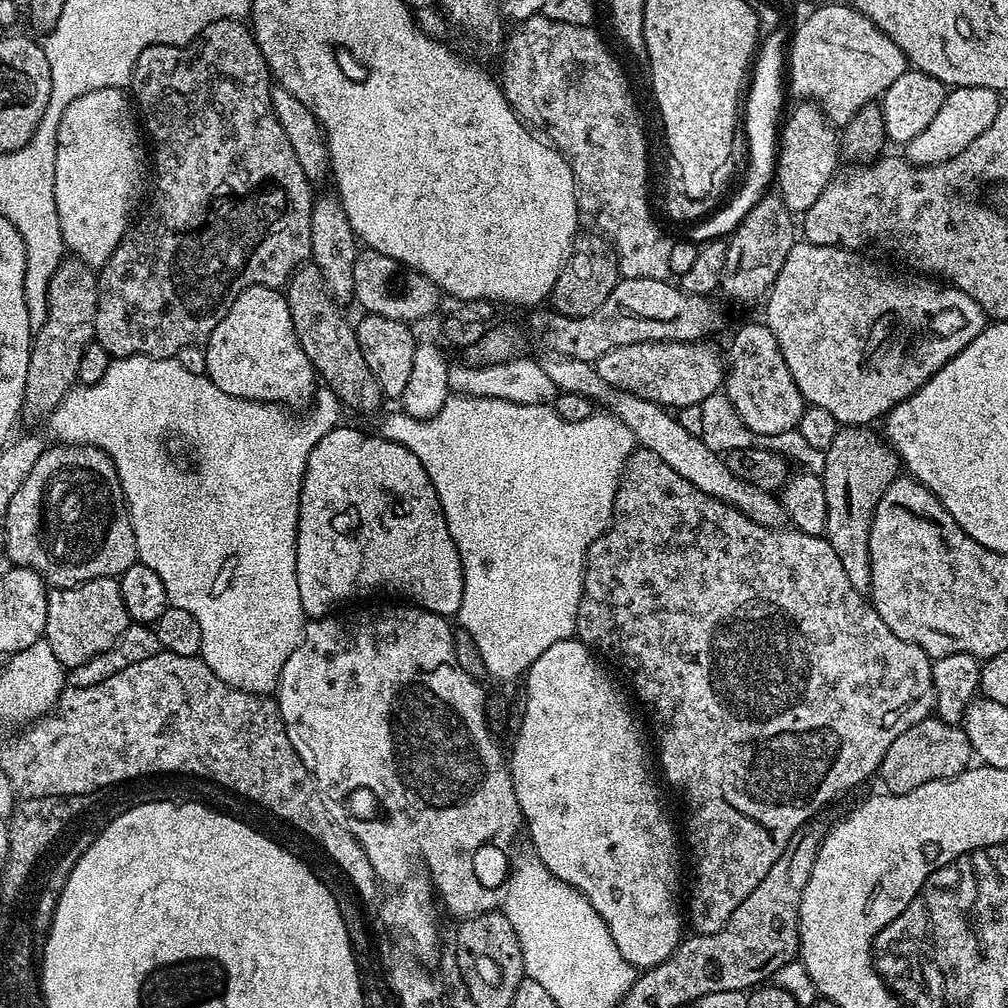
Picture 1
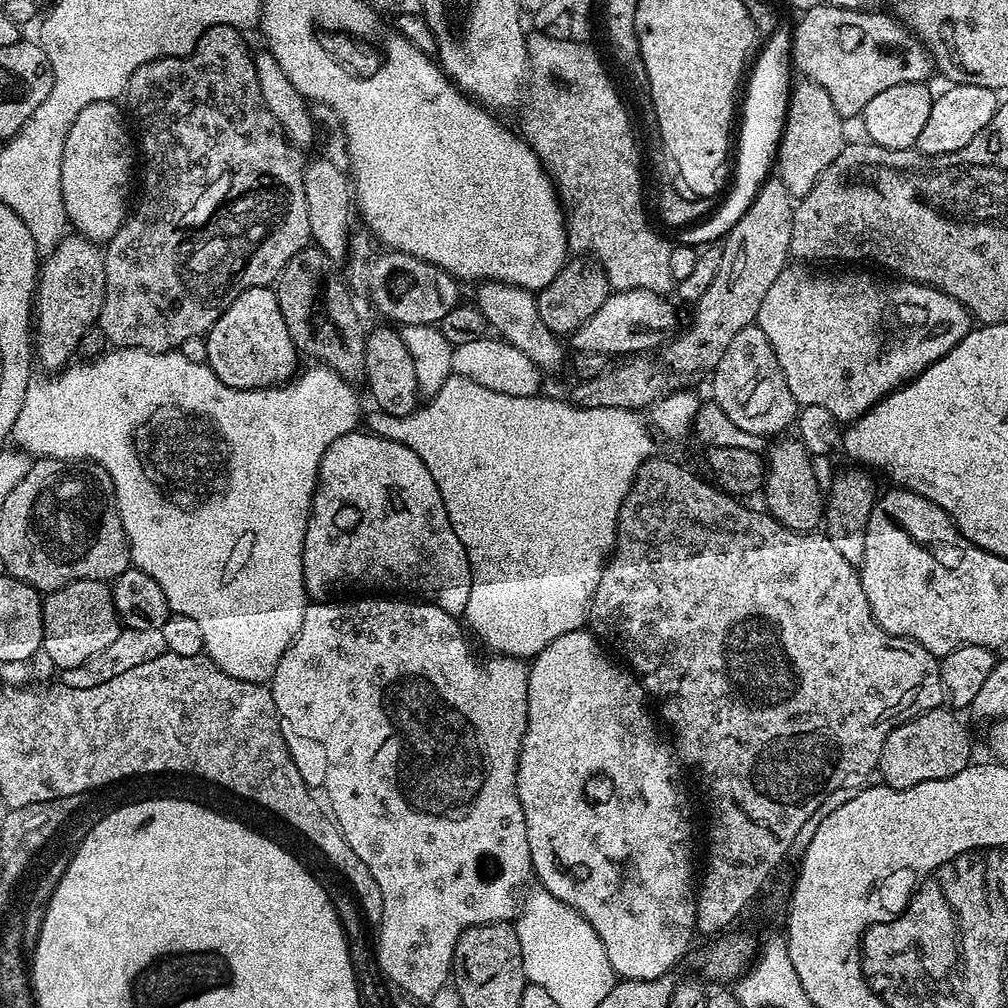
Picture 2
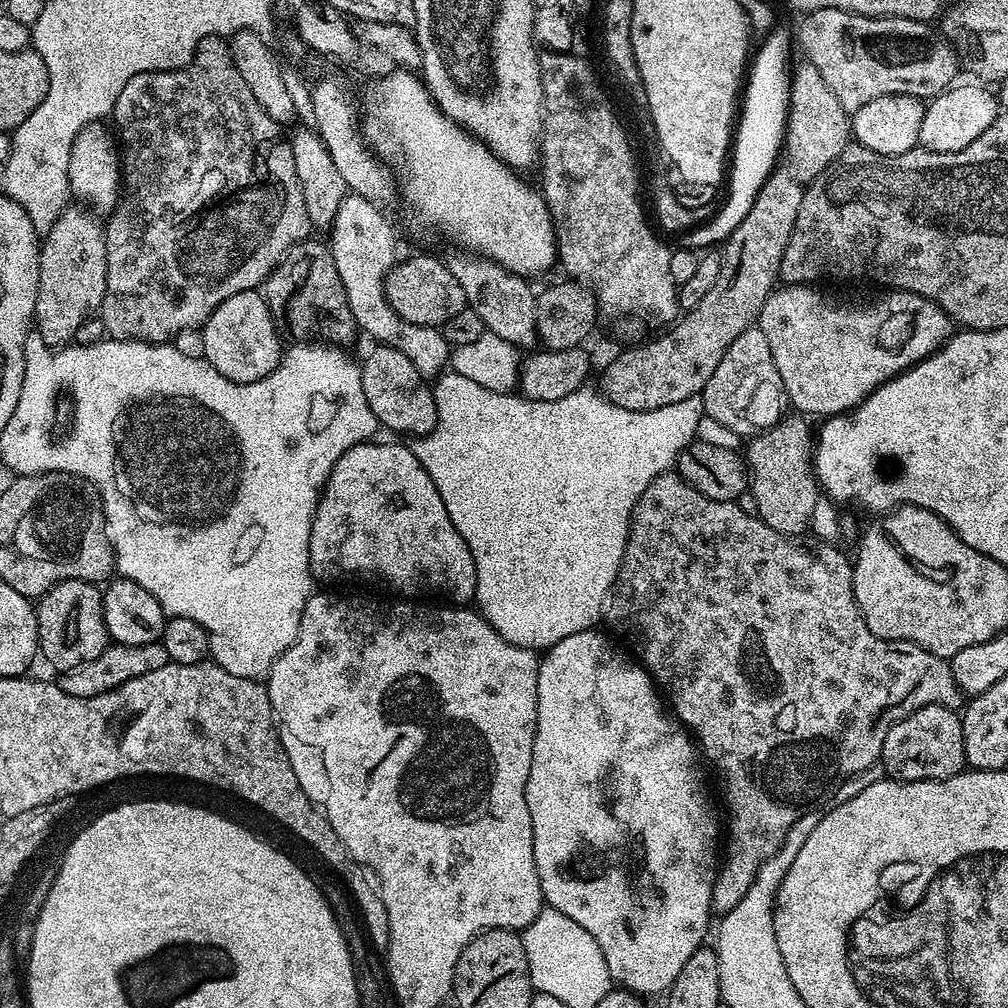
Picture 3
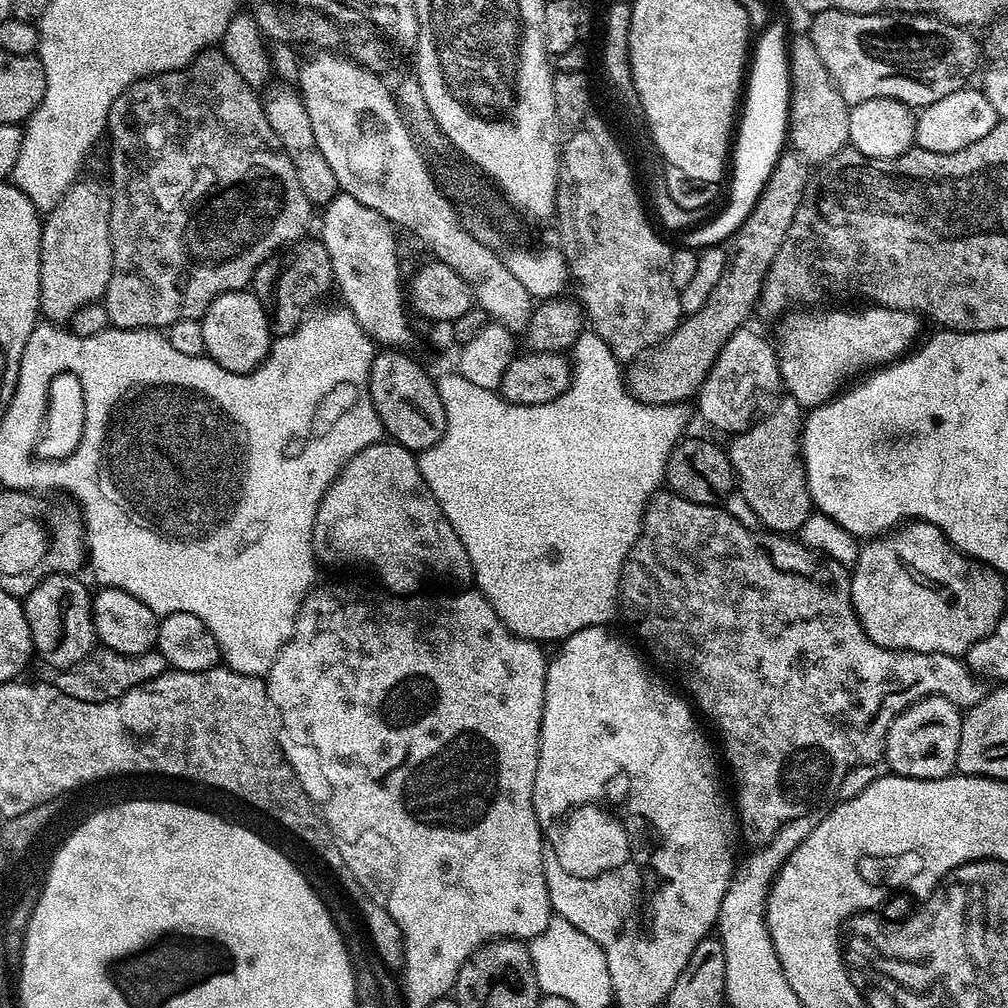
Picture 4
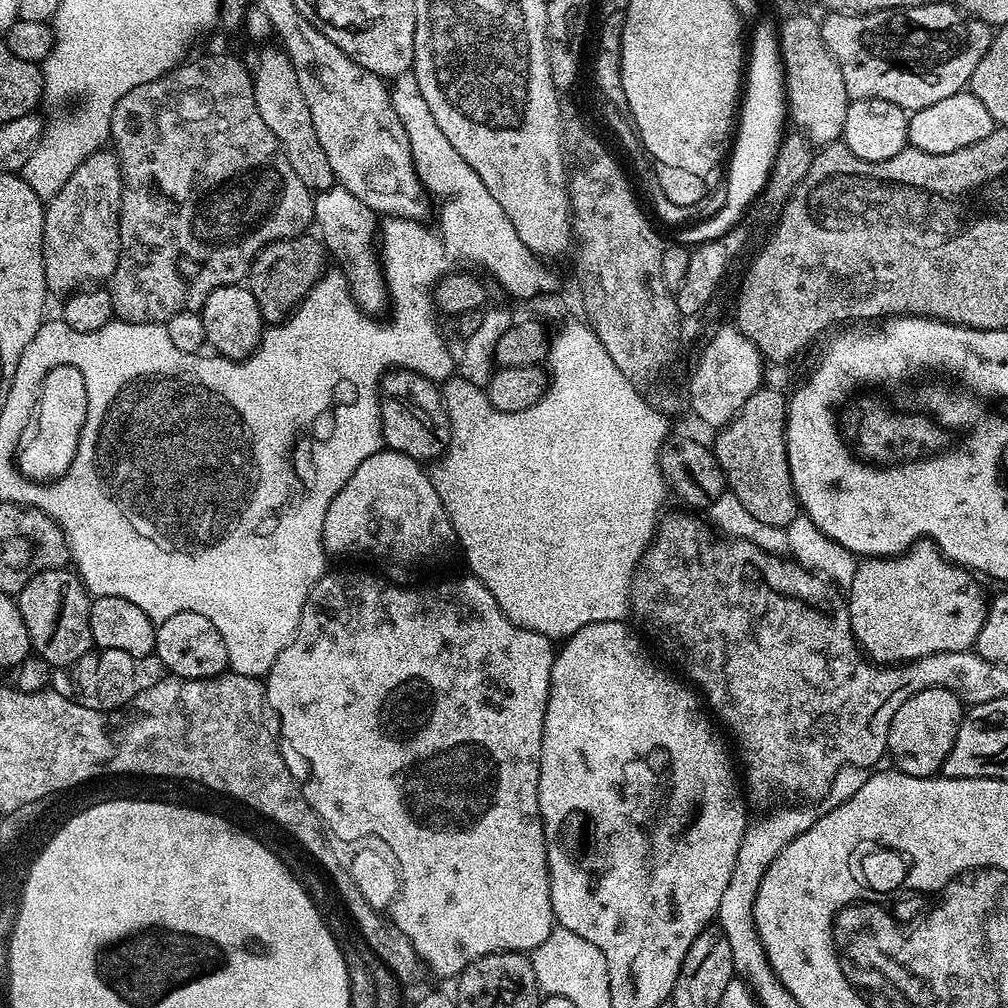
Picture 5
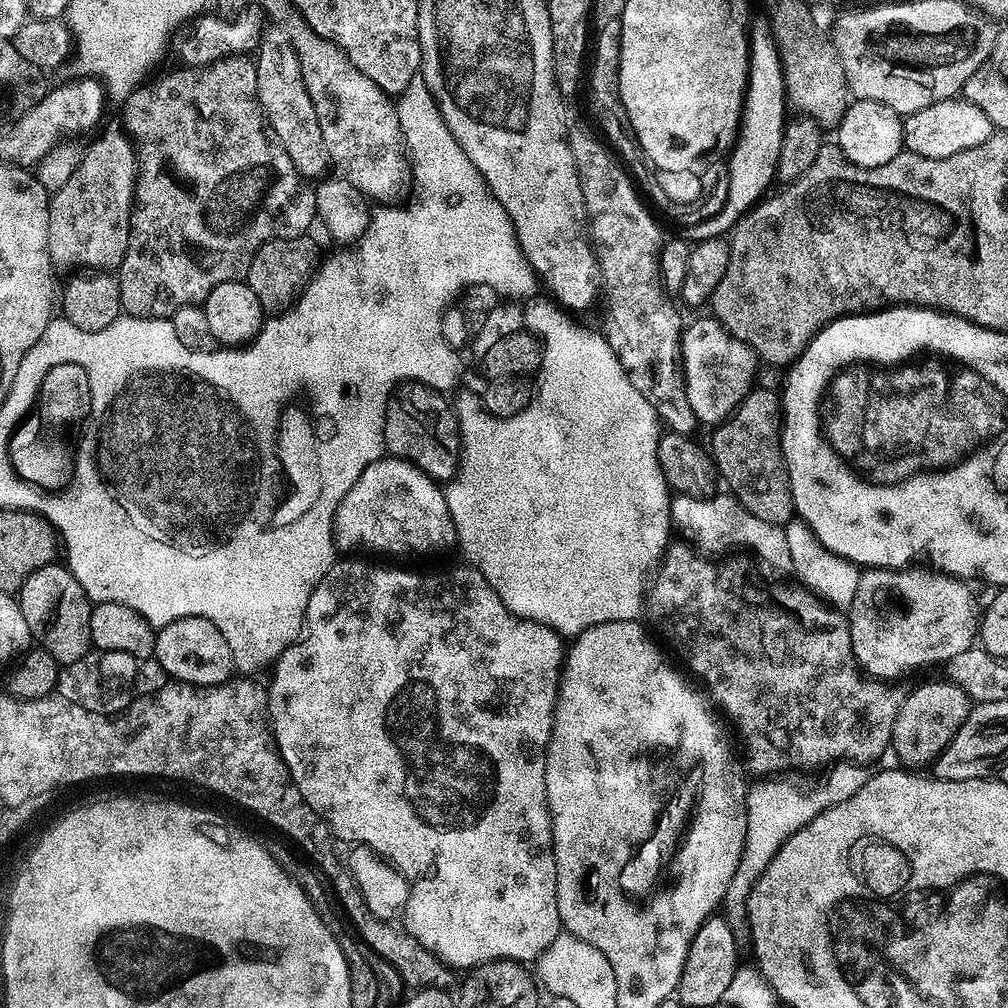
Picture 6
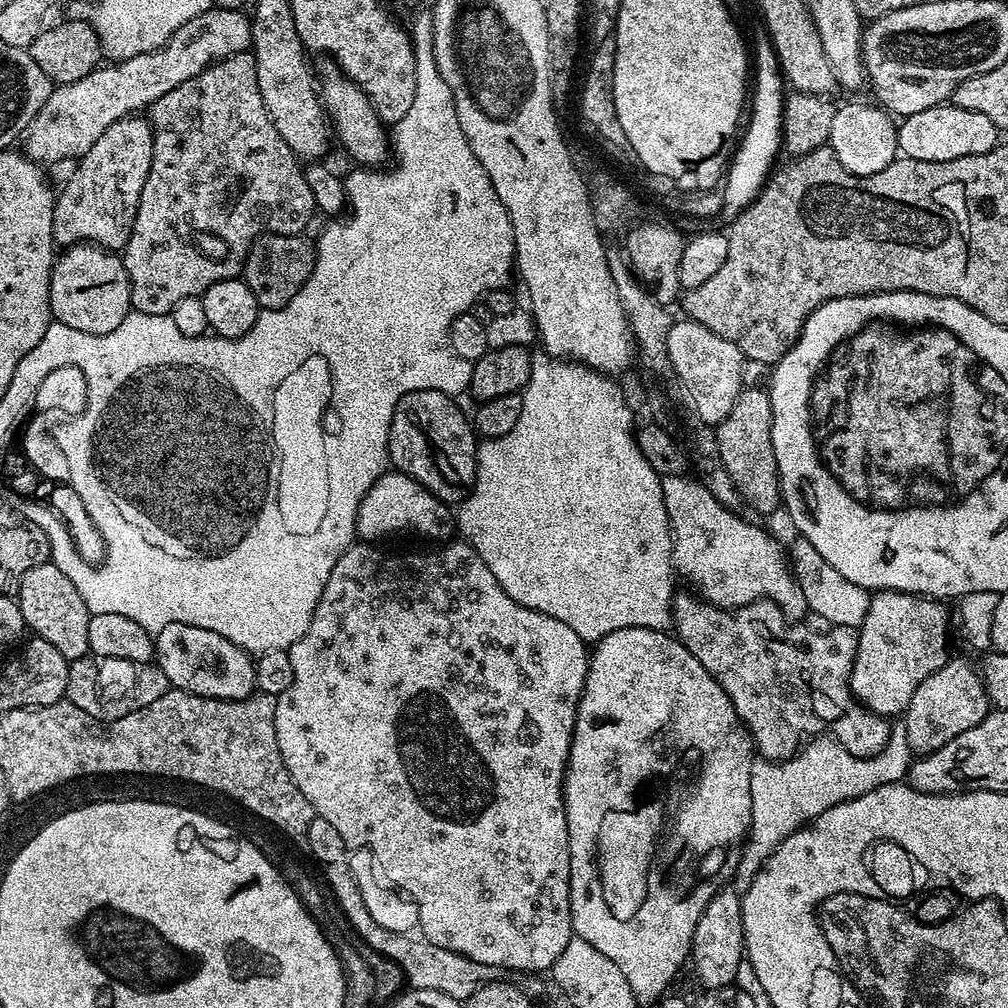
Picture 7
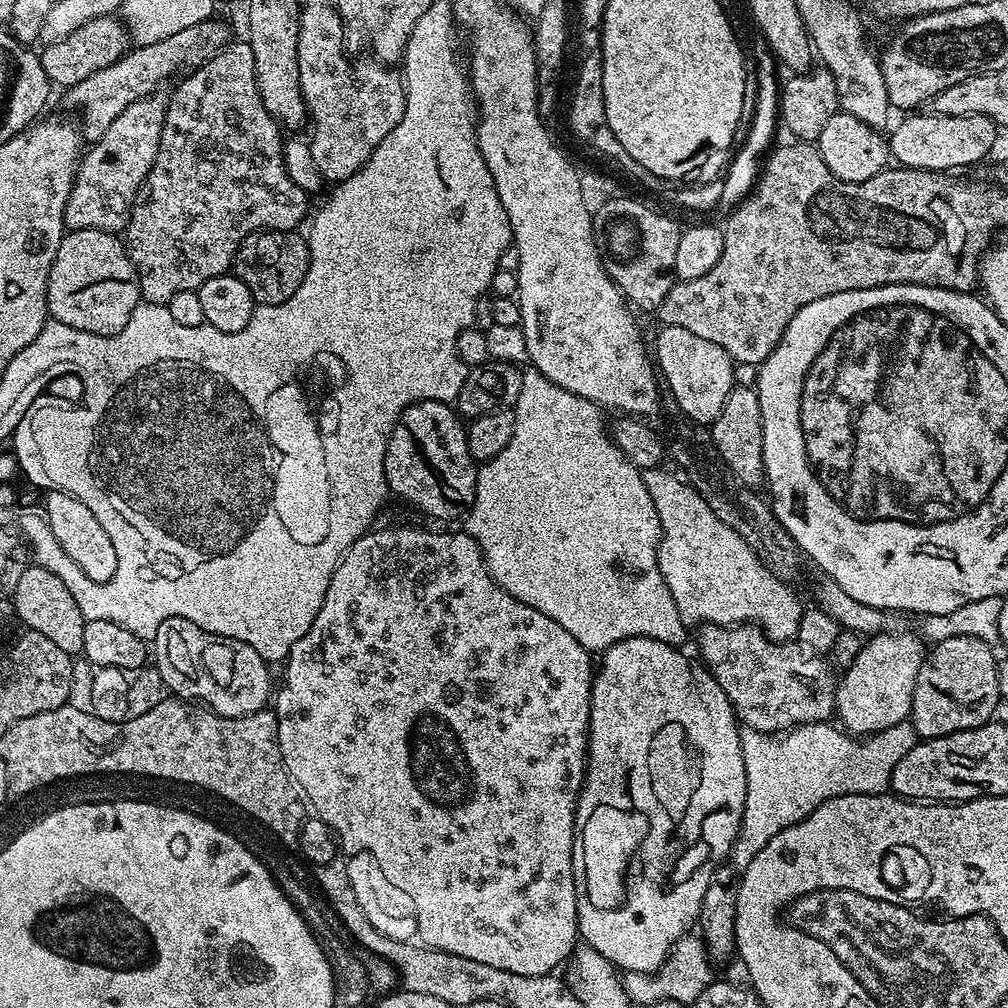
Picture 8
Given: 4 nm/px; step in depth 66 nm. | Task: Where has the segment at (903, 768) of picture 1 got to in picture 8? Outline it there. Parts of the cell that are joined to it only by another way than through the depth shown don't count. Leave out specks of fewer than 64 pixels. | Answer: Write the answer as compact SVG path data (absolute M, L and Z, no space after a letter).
M946 638L942 642L931 645L918 670L912 695L910 719L920 740L933 740L942 738L946 734L981 728L995 717L992 715L995 714L996 707L1001 707L1002 701L998 686L998 656L992 652L995 652L993 645L978 642L978 638Z

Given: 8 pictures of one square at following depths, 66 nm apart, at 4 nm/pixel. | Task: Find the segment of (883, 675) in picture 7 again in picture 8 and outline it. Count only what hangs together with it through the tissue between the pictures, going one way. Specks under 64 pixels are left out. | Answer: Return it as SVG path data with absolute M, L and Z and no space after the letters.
M878 632L867 637L858 655L843 669L844 677L841 675L836 685L834 712L849 733L864 738L911 717L914 682L926 655L926 644L910 632Z

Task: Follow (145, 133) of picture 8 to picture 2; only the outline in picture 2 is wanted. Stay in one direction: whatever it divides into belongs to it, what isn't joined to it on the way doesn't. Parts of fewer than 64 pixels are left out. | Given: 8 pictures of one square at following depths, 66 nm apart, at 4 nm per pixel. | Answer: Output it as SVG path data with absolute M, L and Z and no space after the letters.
M79 234L65 235L55 248L43 257L38 268L34 297L34 356L35 359L36 356L40 359L42 367L60 370L73 359L82 336L99 321L105 286L104 257L101 249Z

